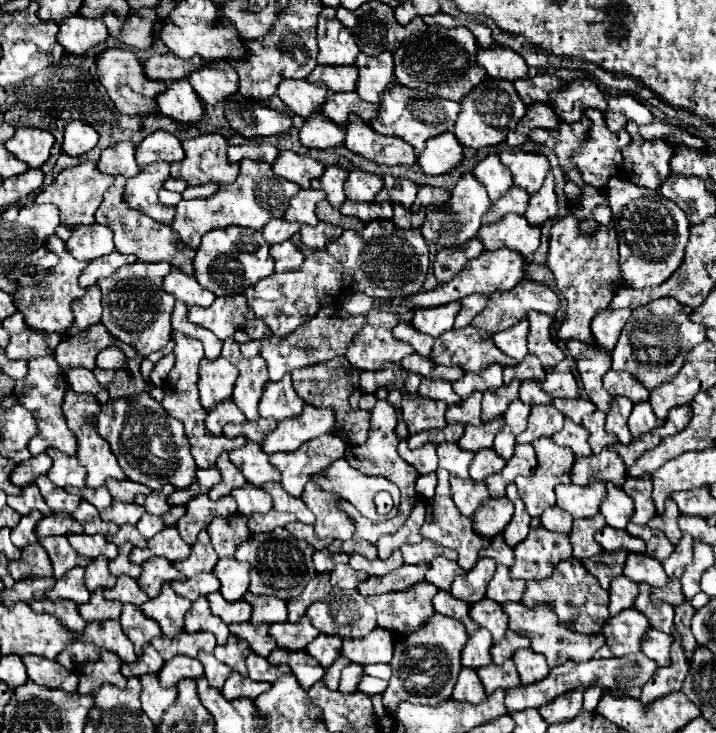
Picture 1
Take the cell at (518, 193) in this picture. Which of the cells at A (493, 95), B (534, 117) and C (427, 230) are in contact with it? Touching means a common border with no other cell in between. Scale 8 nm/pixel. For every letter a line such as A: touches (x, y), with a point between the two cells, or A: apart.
A: apart
B: apart
C: touches (485, 213)

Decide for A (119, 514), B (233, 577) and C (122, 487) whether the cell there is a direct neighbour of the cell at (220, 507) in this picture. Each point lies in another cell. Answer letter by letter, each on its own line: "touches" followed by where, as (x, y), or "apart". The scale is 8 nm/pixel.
A: apart
B: apart
C: apart

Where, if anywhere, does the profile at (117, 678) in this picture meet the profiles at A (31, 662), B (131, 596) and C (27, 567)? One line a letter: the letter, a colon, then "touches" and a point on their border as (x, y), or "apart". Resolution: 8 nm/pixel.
A: touches (77, 678)
B: apart
C: apart

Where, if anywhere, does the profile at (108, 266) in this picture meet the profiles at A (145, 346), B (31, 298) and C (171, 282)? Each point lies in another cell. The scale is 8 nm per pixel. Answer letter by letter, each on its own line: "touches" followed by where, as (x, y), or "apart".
A: touches (111, 273)
B: touches (79, 277)
C: apart

